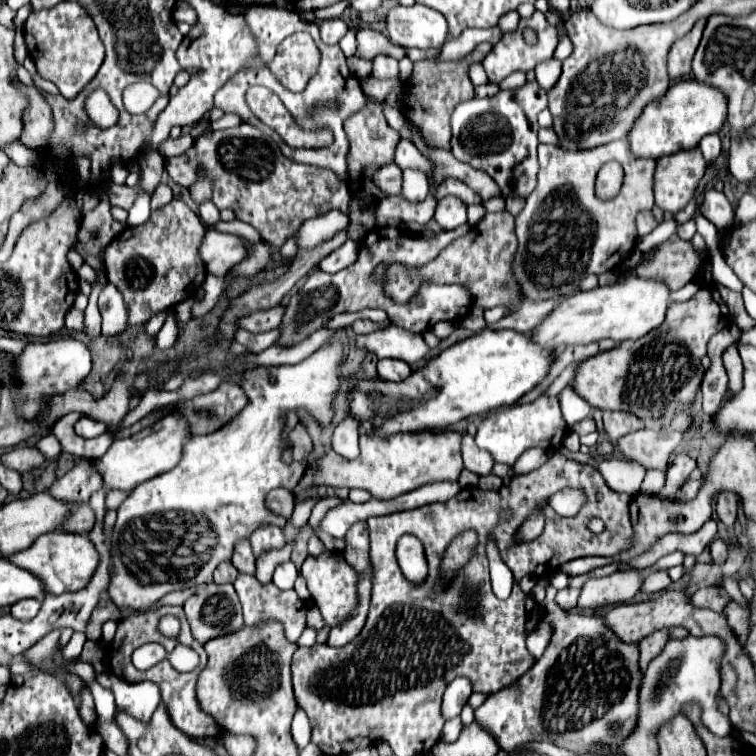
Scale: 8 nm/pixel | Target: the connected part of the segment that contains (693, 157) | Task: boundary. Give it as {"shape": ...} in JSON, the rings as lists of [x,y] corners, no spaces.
{"shape":[[[700,149],[678,151],[656,159],[654,201],[662,211],[678,213],[694,197],[700,179],[706,173],[706,161]]]}

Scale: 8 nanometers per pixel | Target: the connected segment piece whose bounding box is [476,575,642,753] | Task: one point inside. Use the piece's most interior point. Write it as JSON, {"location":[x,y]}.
{"location":[584,689]}

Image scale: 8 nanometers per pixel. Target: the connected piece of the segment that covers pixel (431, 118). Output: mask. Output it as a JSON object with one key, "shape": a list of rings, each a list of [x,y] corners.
{"shape":[[[480,43],[476,49],[460,61],[442,61],[442,59],[422,59],[414,63],[410,79],[404,83],[406,99],[402,99],[402,113],[408,123],[414,123],[430,147],[450,149],[450,115],[460,101],[474,97],[474,87],[468,77],[470,65],[482,63],[484,57],[492,51],[492,43]]]}

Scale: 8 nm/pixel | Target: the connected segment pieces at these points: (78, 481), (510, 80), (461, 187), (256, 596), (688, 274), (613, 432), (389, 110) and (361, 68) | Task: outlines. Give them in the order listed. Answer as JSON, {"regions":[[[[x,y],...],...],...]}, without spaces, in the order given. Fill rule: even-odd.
{"regions":[[[[82,459],[64,477],[56,479],[48,493],[54,495],[54,499],[62,499],[62,503],[70,503],[70,507],[88,503],[90,495],[102,487],[102,479],[92,471],[92,463],[94,461]]],[[[515,72],[504,79],[500,84],[500,89],[517,89],[526,83],[526,74],[523,72]]],[[[447,178],[438,187],[434,187],[434,197],[436,199],[442,199],[446,195],[456,195],[460,197],[466,205],[472,205],[472,203],[480,203],[480,197],[468,187],[464,182],[454,178]]],[[[238,575],[238,579],[234,581],[234,589],[240,597],[240,603],[244,609],[244,623],[248,627],[256,627],[262,621],[274,619],[282,623],[284,633],[288,633],[288,641],[292,643],[298,641],[298,637],[302,635],[302,629],[306,627],[306,603],[296,595],[296,591],[282,591],[272,583],[260,585],[252,575]]],[[[672,235],[658,247],[654,259],[636,267],[636,275],[646,279],[662,279],[670,291],[678,291],[688,281],[698,279],[700,267],[702,257],[694,251],[694,247],[688,241],[678,239],[678,235]]],[[[604,411],[602,421],[604,421],[604,431],[608,433],[612,443],[616,443],[622,435],[644,429],[642,419],[638,419],[636,415],[626,415],[626,411]]],[[[382,103],[382,111],[384,111],[384,117],[386,117],[388,125],[394,131],[400,131],[402,129],[402,123],[404,123],[404,115],[396,107],[390,107],[388,103]]],[[[350,57],[348,59],[348,65],[350,65],[350,71],[356,77],[368,77],[370,75],[370,67],[372,67],[372,61],[360,59],[360,57]]]]}

